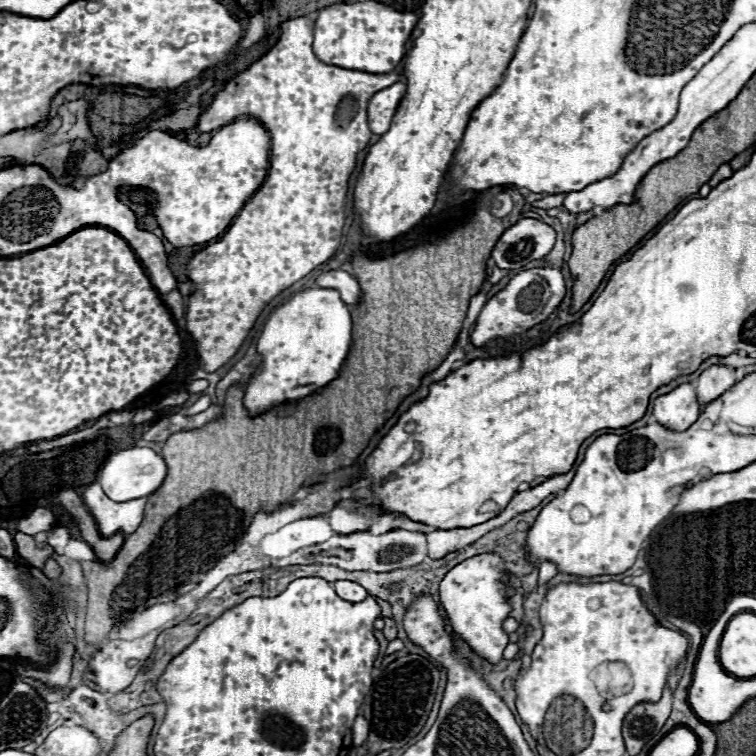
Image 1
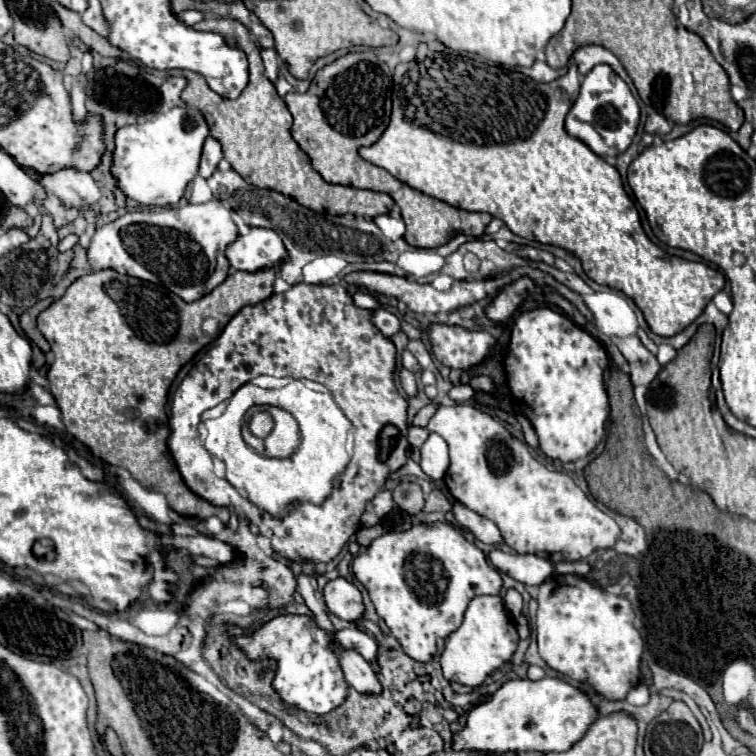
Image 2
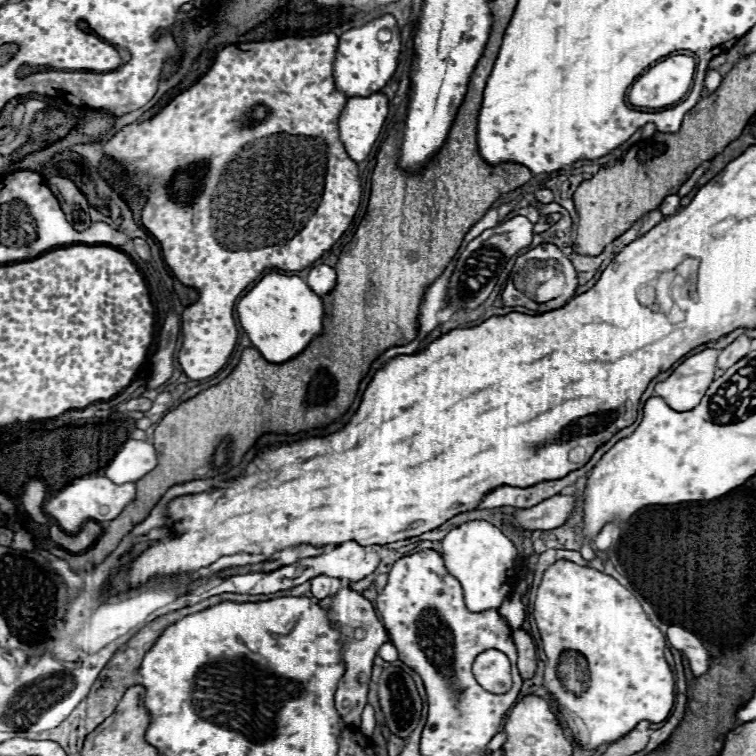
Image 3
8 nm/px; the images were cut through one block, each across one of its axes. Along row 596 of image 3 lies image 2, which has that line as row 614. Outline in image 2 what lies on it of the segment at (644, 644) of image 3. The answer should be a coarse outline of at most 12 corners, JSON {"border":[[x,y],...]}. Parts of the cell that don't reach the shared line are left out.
{"border":[[578,574],[540,584],[540,656],[624,700],[644,640],[626,596]]}

